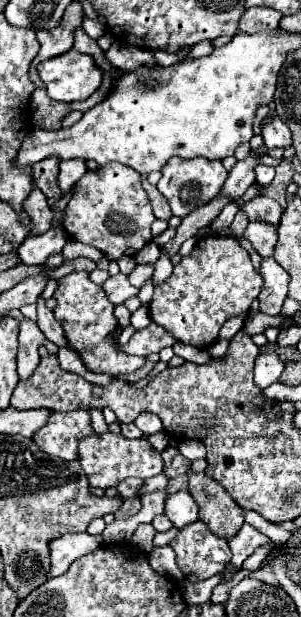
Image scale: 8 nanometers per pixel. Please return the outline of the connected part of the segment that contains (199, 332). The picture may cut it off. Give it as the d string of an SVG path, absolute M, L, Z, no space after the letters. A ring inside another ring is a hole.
M206 236L190 256L184 256L174 272L162 284L156 284L150 302L150 318L172 332L180 342L198 348L208 348L218 340L218 330L228 316L248 312L262 288L262 276L254 270L248 250L244 250L232 236Z

